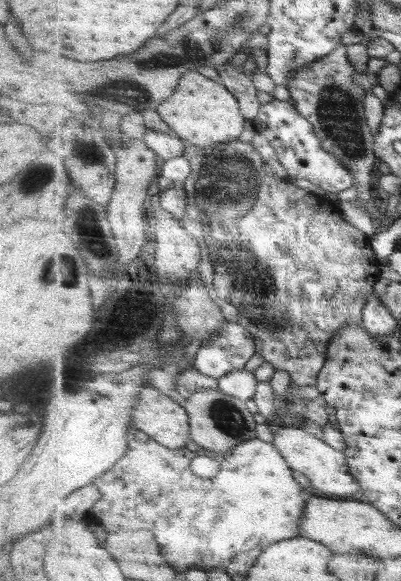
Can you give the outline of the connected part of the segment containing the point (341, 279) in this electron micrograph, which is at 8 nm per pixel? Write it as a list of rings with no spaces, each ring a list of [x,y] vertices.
[[[184,139],[184,145],[186,150],[185,157],[192,164],[192,174],[182,184],[183,188],[189,192],[187,228],[190,228],[191,234],[197,238],[200,244],[203,244],[203,262],[200,264],[199,270],[210,295],[221,306],[229,321],[242,324],[256,338],[257,350],[266,362],[273,364],[276,371],[286,370],[291,373],[293,384],[291,387],[317,385],[320,374],[330,359],[330,342],[343,327],[346,327],[347,323],[364,322],[365,308],[367,308],[371,296],[375,294],[376,284],[382,279],[381,272],[383,270],[381,270],[381,265],[384,263],[373,248],[373,237],[367,236],[363,230],[359,230],[353,224],[349,224],[345,220],[339,204],[327,197],[316,196],[311,194],[311,192],[307,192],[307,190],[303,190],[303,188],[297,188],[295,184],[291,184],[291,180],[281,180],[279,176],[273,176],[271,174],[272,168],[267,168],[267,160],[263,160],[259,150],[250,142],[242,142],[237,139],[226,143],[214,144],[210,147],[200,147],[193,144],[190,140]]]

